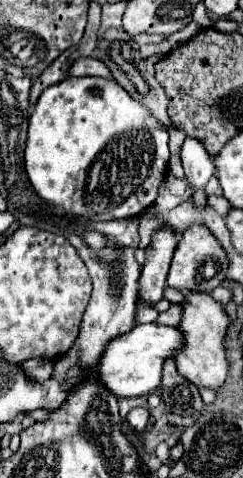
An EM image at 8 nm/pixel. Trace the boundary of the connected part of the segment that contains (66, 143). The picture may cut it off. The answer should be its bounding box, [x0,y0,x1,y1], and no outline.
[26,77,168,221]

